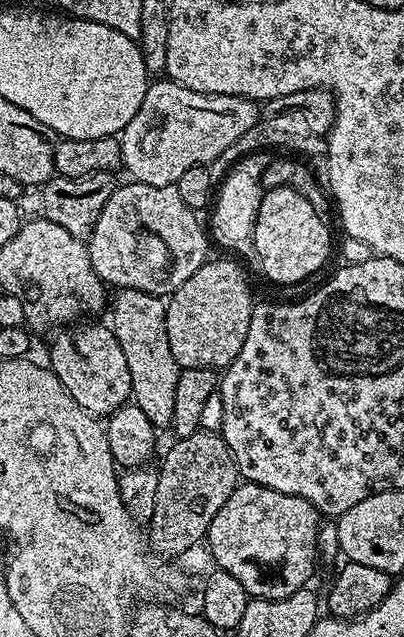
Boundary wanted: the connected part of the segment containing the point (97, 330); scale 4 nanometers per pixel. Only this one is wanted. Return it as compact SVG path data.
M84 321L75 329L57 330L52 339L50 366L66 393L70 393L84 411L107 417L131 400L132 386L130 369L126 366L126 356L122 354L122 345L118 345L116 334L111 326L104 324L103 327L96 322L100 321Z

